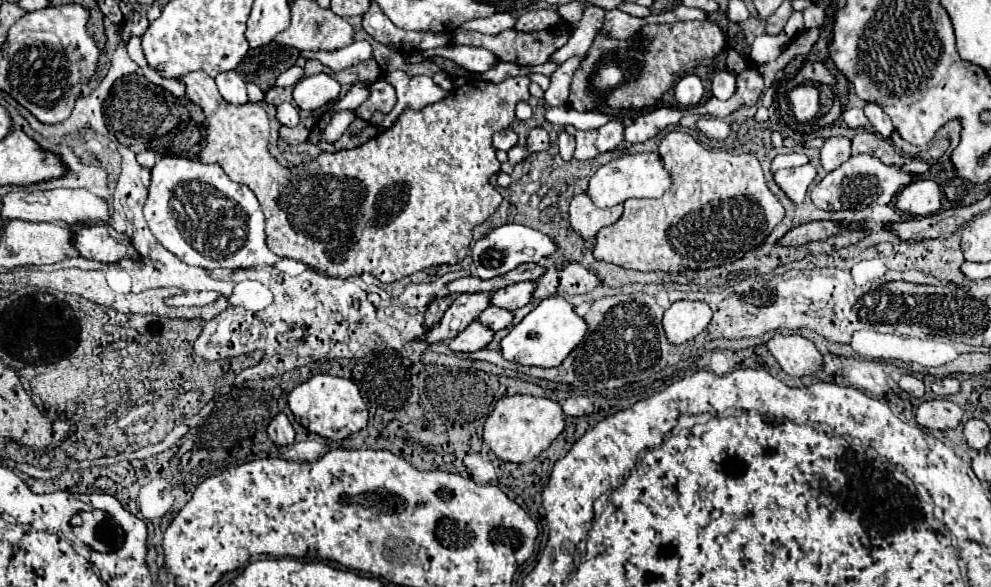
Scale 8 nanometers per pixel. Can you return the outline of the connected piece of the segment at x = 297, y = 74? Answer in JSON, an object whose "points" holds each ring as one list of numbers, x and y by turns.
{"points":[[292,66,292,68,288,68,286,72,282,72,282,74,276,78,276,86,280,86,280,88,294,86,294,84,302,78,302,74,304,74,304,70,302,70,300,66]]}

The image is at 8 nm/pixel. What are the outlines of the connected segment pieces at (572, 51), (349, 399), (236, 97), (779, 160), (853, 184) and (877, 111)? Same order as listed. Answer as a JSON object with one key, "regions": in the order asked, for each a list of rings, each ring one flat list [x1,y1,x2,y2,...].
{"regions":[[[586,6,582,20,572,26,570,40,562,48,558,48,558,52,554,52,552,60,556,64,562,64,572,56,584,56,592,46,594,36,600,32,602,22,604,22,604,10,598,6]],[[318,374,308,382,298,384,288,394,288,406,298,424,330,440,344,440,350,434,362,430,368,422,368,408,360,396,358,386,352,380,344,380,328,374]],[[224,72,216,76,216,84,218,90,222,94,222,98,230,104,246,104,248,96,246,96,246,84,242,82,242,78,236,72]],[[788,152,788,154,778,154,772,158,770,162,770,172,776,172,776,170,782,170,782,168,794,168,794,166,802,166,806,164,808,158,800,152]],[[860,154,852,156,834,172,828,172,812,190,812,202,820,210,862,210,870,204,892,204,896,194,912,182,912,174,904,174,898,166,886,166,878,158]],[[866,104,864,114,868,116,868,120,870,120,876,134,880,134,882,138,890,138,890,134,894,132,894,126,892,126,888,114,878,104]]]}

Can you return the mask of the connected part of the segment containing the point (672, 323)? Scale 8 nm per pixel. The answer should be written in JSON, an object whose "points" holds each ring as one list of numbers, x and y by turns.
{"points":[[678,300,674,302,662,318,662,328,670,344,686,344,696,338,710,322,712,310,704,302,688,302]]}

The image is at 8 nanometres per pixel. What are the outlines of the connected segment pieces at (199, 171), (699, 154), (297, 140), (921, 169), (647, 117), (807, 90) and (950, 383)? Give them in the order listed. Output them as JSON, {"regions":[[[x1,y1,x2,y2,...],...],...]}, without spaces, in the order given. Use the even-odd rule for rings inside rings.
{"regions":[[[174,154,162,156,152,168,144,218,156,240,192,266,238,270,274,266,280,260,266,246,258,198,244,184,232,182,218,164,202,164]],[[672,130,668,132,662,140,660,140,660,158,664,160,666,164,666,170,670,172,670,178,672,178,672,186,658,198,658,200,626,200,624,202,624,212,620,216,618,222,606,226,606,228,600,228,598,230,598,236,596,236,596,244,594,244,594,250,592,250,592,256,596,260,602,260,602,262,610,262,610,264,616,264,616,266,622,266,622,268,630,268,630,270,640,270,640,272,682,272,682,270,706,270,706,268,716,268,716,266,722,266,722,264,730,264,730,262,736,262,738,258,742,258,744,254,756,250,764,240,766,236,772,232,772,228,776,224,782,222,784,218,784,208,782,204,776,200,776,196,768,190,766,186,766,180,764,180,764,174,762,174,762,166,758,162,758,158,754,154,730,154,730,152,714,152,712,148,704,148,702,144,698,144,688,132,682,132,682,130]],[[306,120,302,122,302,124,298,124,296,128,286,128,286,126,280,126,280,130,278,130,278,136,280,136,280,140,282,142,290,142,292,146,294,144,302,144,302,142,306,142,306,138,308,138,308,134,310,134,310,130,312,130,314,126,306,126]],[[915,159,912,160,910,163,903,165,901,168,906,173,920,175,928,171,930,165,926,161]],[[658,108,654,112,642,114,634,120,634,124,624,128,624,140,630,144,646,142,654,138,660,130,666,126,678,125,682,116,690,114,688,110,678,110,678,108]],[[800,84,788,92,788,104,798,122,812,122,818,114,820,92,814,84]],[[938,378,938,380,934,380,934,384,932,384,932,392,936,394,936,396,950,396,950,394,956,394,960,390,960,380,958,378]]]}

